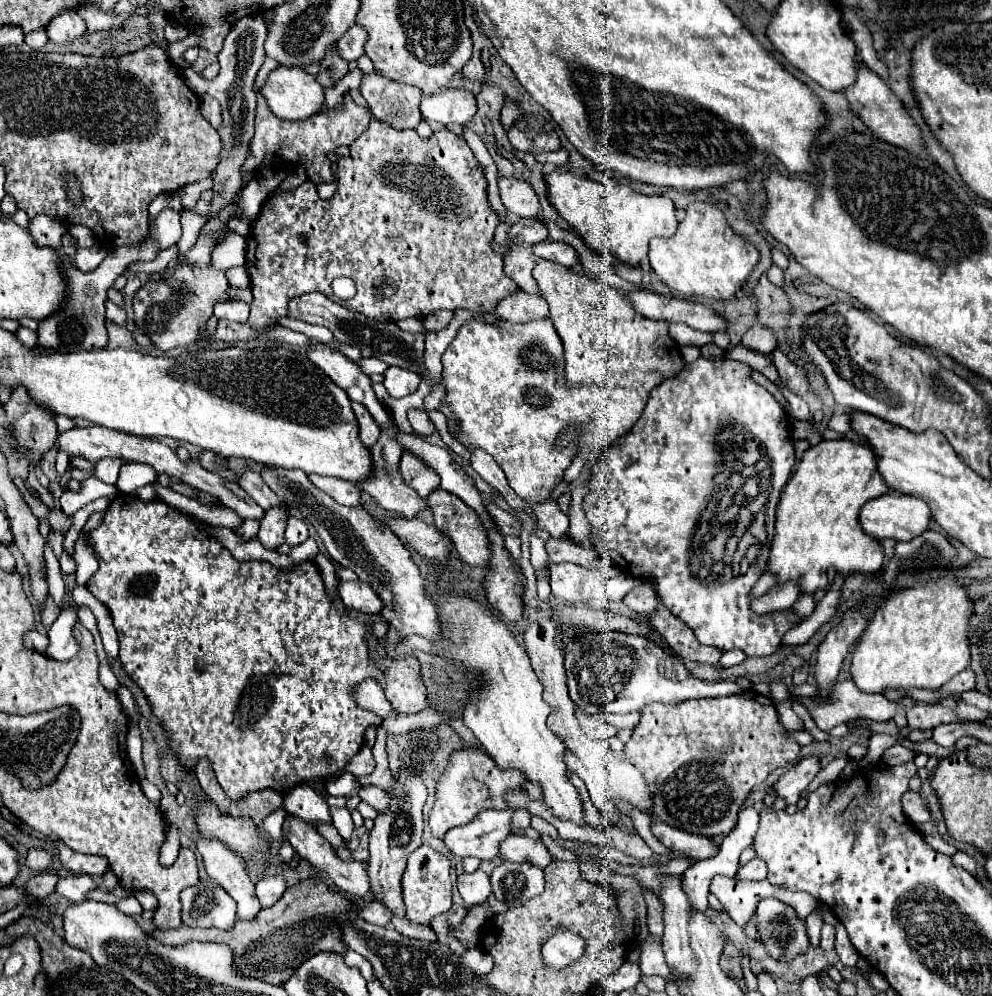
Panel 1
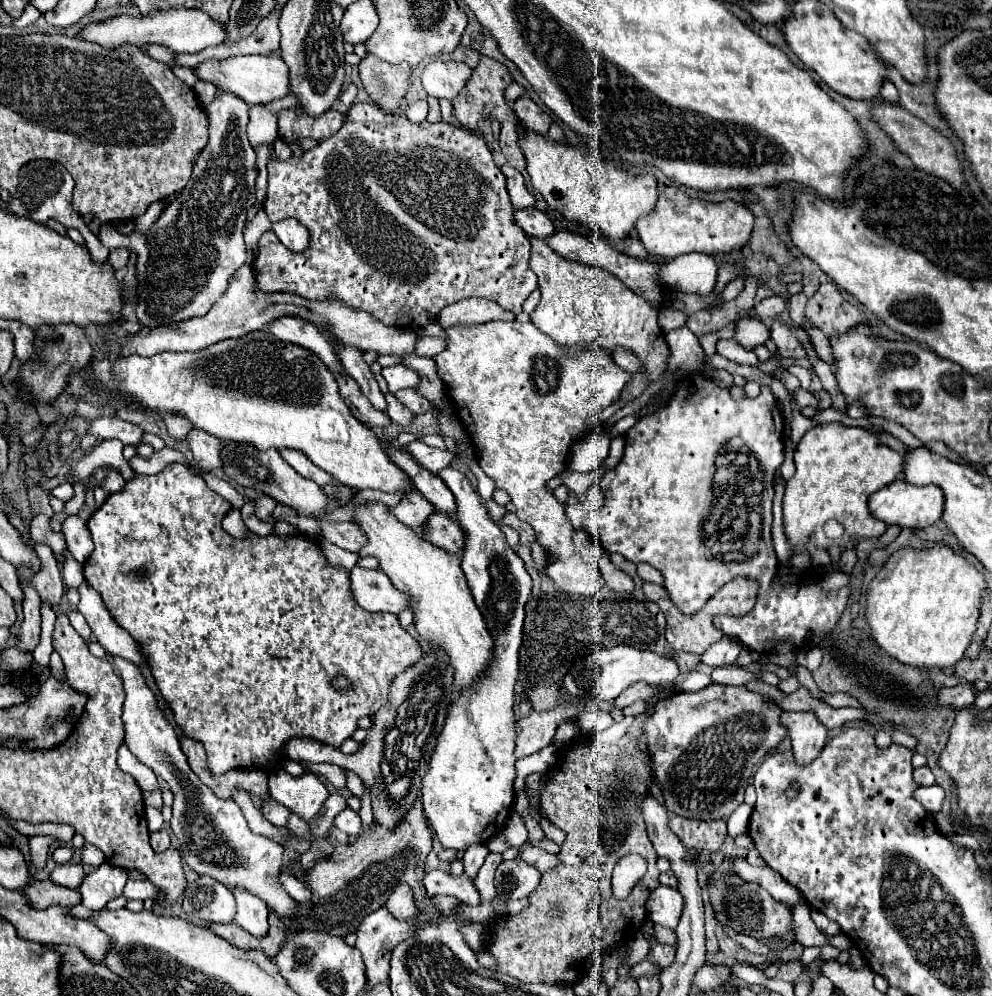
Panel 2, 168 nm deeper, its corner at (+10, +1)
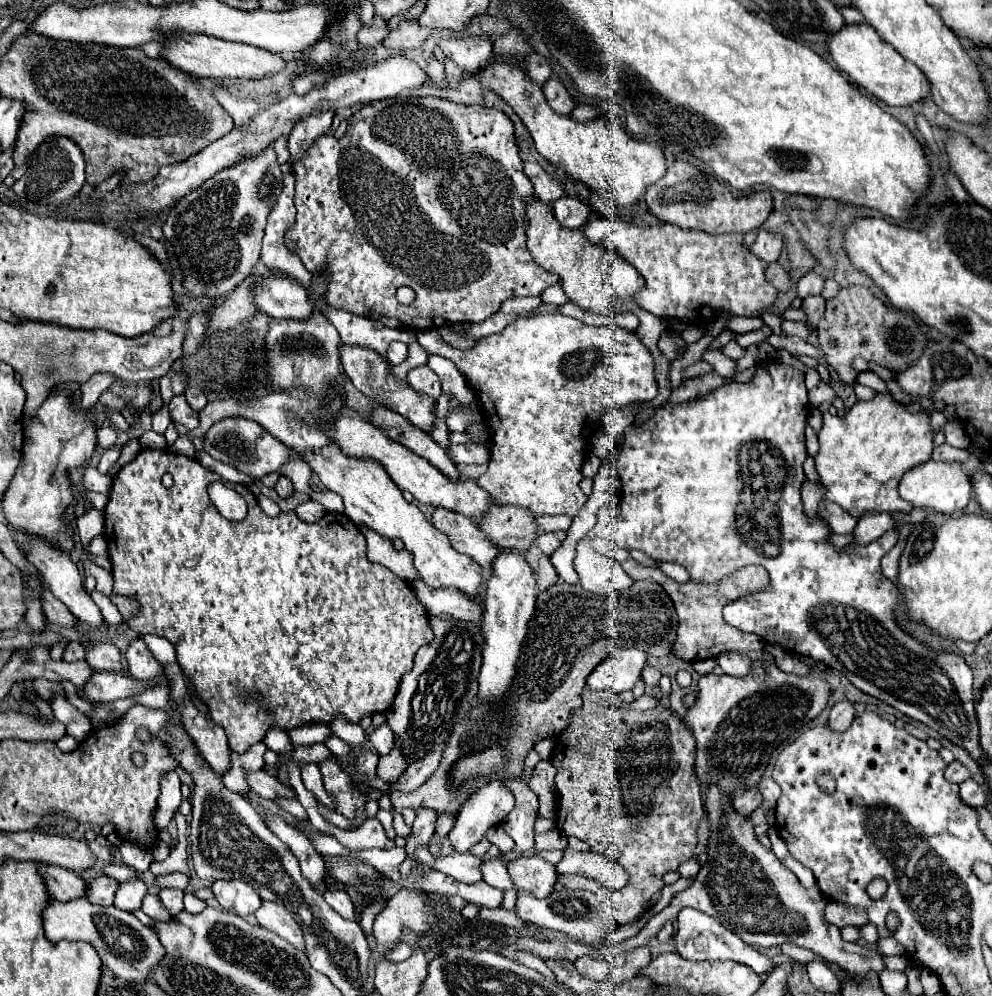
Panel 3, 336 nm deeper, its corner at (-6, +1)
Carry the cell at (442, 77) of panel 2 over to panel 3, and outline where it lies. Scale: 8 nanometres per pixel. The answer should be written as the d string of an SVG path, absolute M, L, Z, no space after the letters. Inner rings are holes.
M442 39L440 49L464 75L474 75L480 65L488 63L492 57L492 43L488 39Z

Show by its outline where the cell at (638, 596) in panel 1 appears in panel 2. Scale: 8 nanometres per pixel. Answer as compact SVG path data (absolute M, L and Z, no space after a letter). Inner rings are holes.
M608 552L601 553L598 559L598 566L600 567L600 559L604 557L604 579L606 585L616 591L616 593L632 593L634 589L634 581L620 569L617 569L611 562L610 554Z

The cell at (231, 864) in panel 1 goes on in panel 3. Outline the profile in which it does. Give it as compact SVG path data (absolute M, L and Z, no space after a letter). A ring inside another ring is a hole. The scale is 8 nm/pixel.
M262 901L260 909L254 913L254 917L258 919L260 927L276 933L278 937L286 939L288 943L292 943L304 951L302 929L296 925L296 921L288 913L288 909L284 909L284 905L272 903L272 901Z

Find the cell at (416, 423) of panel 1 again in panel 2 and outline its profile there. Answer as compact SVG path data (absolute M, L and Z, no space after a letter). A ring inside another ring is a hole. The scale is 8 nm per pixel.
M408 387L408 389L400 389L394 393L398 397L398 401L402 401L412 413L420 415L428 409L432 409L432 405L428 405L428 401L424 401L424 397L420 397L420 393L416 393L416 387Z

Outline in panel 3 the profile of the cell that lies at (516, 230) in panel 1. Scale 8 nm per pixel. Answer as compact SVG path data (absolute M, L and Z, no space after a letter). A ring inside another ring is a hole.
M560 197L558 201L554 201L552 211L556 221L562 223L564 229L580 229L586 223L586 217L590 213L588 205L572 197Z

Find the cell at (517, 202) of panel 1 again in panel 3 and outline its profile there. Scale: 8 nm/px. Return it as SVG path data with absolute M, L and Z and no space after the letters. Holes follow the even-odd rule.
M524 163L524 173L534 185L534 195L538 201L552 203L564 195L562 187L550 179L550 175L538 163Z

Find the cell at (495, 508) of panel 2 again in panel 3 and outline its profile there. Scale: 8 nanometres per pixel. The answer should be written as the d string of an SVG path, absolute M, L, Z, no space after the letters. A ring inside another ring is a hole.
M532 315L532 317L520 317L514 323L506 325L500 333L494 333L494 335L488 335L488 337L480 339L476 343L476 347L472 347L468 351L454 349L454 347L446 345L438 331L428 331L426 337L424 337L424 333L418 333L418 343L430 355L442 355L442 357L448 357L450 361L454 361L456 369L466 377L470 387L480 397L482 419L484 419L484 423L486 423L486 427L490 429L490 435L492 435L492 459L488 463L488 471L478 479L478 487L482 487L490 495L492 505L522 507L522 509L530 511L536 517L538 515L568 515L568 517L576 517L578 511L588 501L588 497L582 493L582 489L578 485L582 481L580 467L584 463L584 455L586 455L586 449L588 449L588 439L600 429L600 425L602 425L602 421L604 421L604 417L608 415L610 409L620 409L620 407L624 407L624 405L628 405L632 401L652 401L658 395L658 387L656 387L656 379L654 379L654 361L652 361L648 349L636 339L634 333L630 333L628 329L618 329L614 325L592 327L592 325L586 325L586 323L578 321L578 319L564 317L564 315Z

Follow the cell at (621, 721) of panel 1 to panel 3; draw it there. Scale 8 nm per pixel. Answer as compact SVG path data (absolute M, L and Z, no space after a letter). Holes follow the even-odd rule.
M648 667L648 669L644 669L644 673L642 673L642 681L646 683L646 687L648 689L652 689L652 687L656 687L658 685L658 681L660 681L660 671L656 669L656 667Z

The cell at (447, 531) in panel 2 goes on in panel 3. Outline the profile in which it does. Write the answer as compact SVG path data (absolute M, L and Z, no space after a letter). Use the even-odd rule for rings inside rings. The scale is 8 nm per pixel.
M490 507L480 519L478 529L498 549L526 551L538 537L534 517L516 507Z

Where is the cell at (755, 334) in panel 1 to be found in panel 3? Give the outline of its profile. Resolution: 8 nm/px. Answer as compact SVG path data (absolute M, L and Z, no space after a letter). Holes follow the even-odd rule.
M808 271L796 285L796 293L800 299L806 299L810 295L820 295L822 293L822 285L824 285L824 279L818 277L814 271Z

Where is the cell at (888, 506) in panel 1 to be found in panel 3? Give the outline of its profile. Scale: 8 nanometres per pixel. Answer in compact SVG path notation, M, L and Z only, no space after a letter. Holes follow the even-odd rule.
M926 461L924 465L918 465L916 469L910 469L908 473L904 473L898 485L898 493L912 507L928 507L928 509L934 509L936 513L956 515L966 509L972 495L972 485L968 481L968 473L962 469L960 463Z

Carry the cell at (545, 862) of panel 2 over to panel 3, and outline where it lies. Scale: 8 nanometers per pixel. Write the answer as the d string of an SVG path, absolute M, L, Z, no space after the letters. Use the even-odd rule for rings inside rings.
M564 849L562 861L556 865L556 871L562 875L584 875L584 877L594 877L602 881L610 891L620 891L626 885L628 875L616 865L614 861L608 861L606 857L594 855L594 853L582 853L574 849Z

